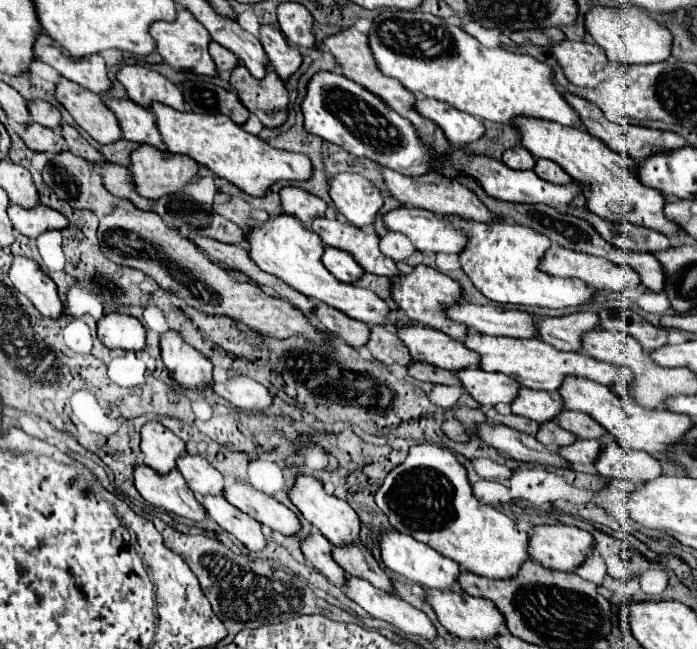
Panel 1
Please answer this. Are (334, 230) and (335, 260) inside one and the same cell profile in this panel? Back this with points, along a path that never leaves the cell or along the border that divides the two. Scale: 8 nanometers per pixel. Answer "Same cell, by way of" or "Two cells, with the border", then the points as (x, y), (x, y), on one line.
Two cells, with the border (326, 246), (346, 251), (349, 255), (353, 256), (353, 259), (366, 272)

